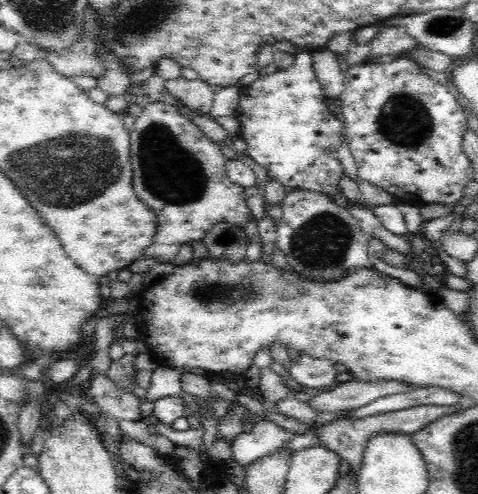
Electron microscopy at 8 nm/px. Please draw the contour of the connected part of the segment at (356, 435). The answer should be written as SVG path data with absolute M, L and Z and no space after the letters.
M424 404L412 408L405 408L382 414L360 417L355 419L336 419L335 421L326 422L316 430L319 444L328 447L335 452L340 458L347 460L350 464L352 473L358 472L366 450L367 443L375 436L381 433L398 433L402 435L412 435L425 428L427 424L434 422L437 418L446 414L456 412L457 406L438 406L437 404Z

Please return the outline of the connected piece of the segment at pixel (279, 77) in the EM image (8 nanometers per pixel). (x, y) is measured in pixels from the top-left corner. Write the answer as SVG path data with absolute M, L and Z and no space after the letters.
M301 50L294 57L288 68L260 76L248 85L235 112L241 124L239 134L247 144L245 154L264 166L284 188L294 186L333 199L341 192L338 184L344 175L336 157L343 142L343 121L327 108L327 96L313 69L312 52Z

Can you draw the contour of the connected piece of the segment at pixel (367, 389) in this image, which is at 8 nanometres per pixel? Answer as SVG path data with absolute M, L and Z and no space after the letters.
M352 379L338 383L333 389L320 394L305 403L314 407L318 412L338 412L352 410L368 404L382 396L412 390L412 385L400 381L362 381Z

